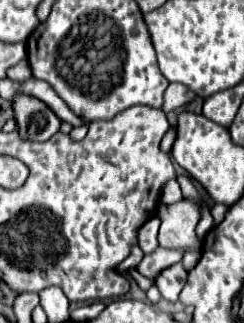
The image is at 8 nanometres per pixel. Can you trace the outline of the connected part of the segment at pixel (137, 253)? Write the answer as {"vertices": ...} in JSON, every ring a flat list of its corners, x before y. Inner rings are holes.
{"vertices":[[134,244,134,246,132,246,132,250,130,250,130,256,128,256,120,266,118,266,118,270,120,270,122,274,126,274,130,268,134,268,134,266,142,260,142,256,144,256,144,252,140,250,140,246,138,246,138,244]]}

